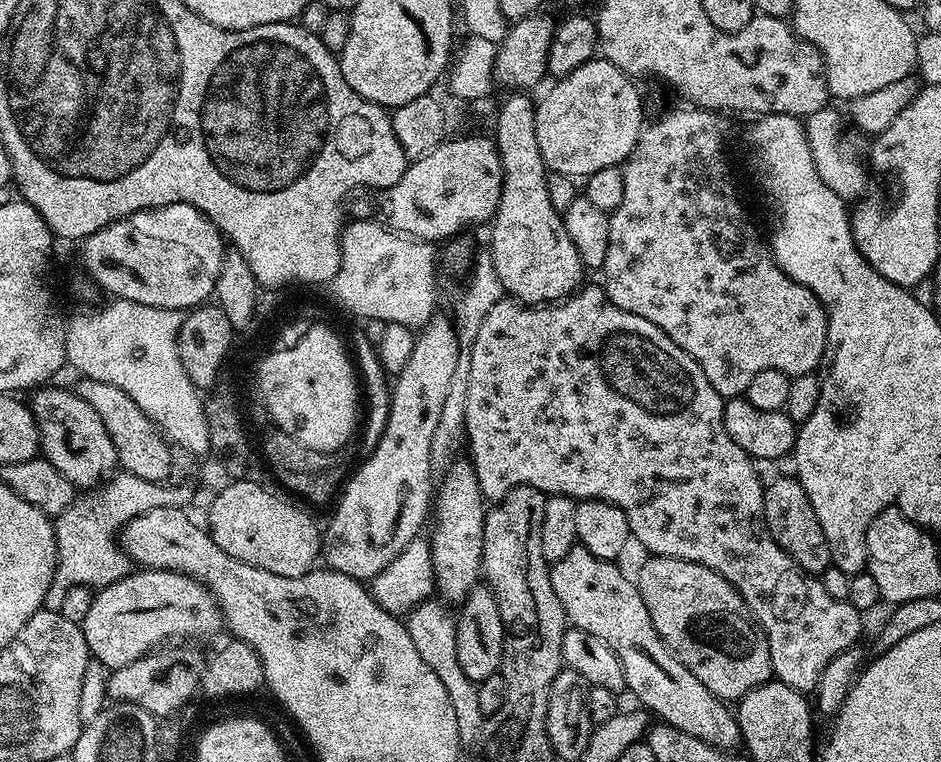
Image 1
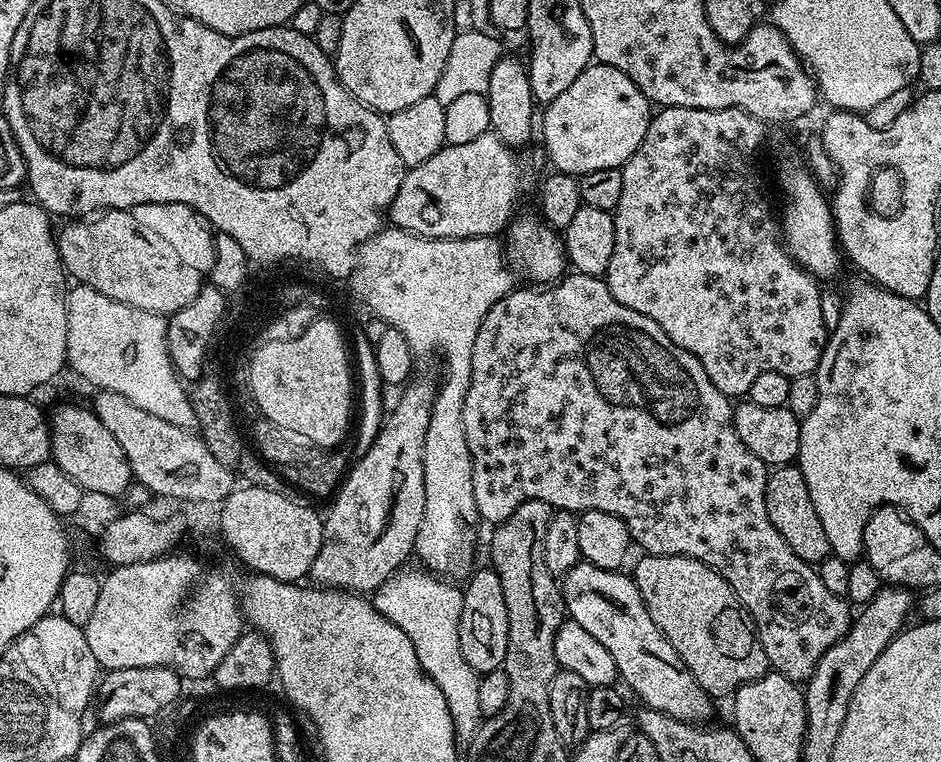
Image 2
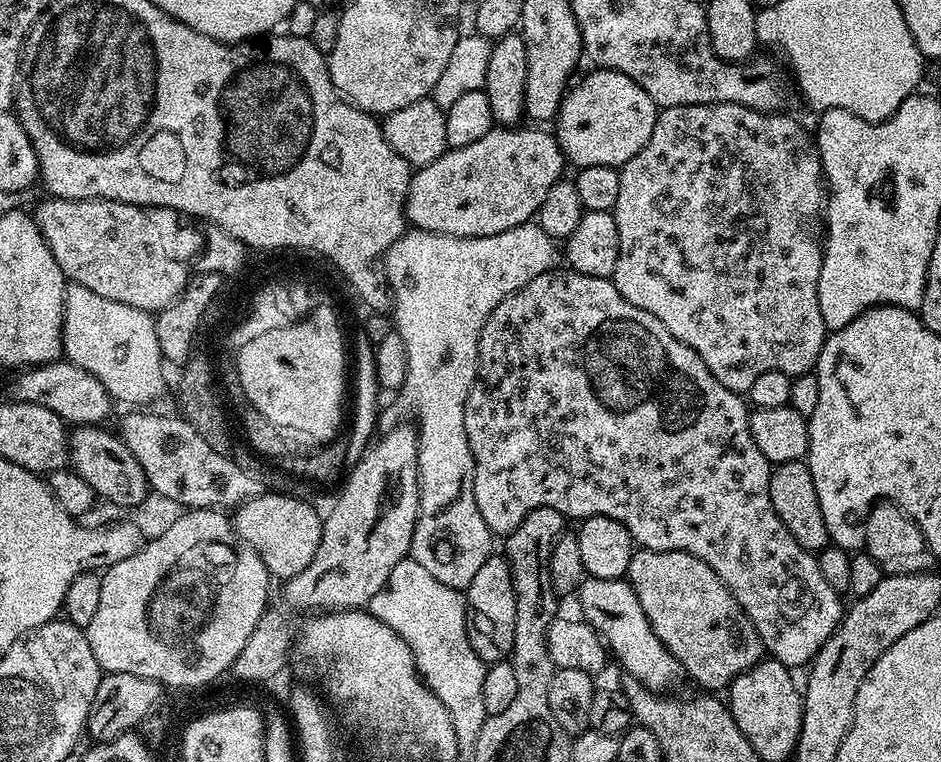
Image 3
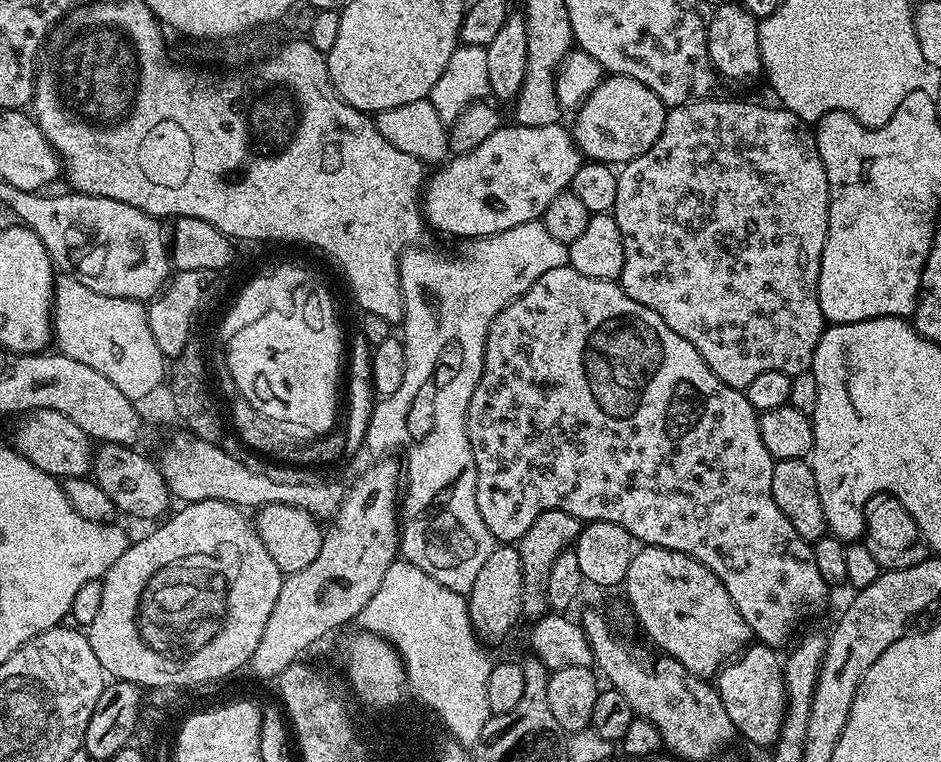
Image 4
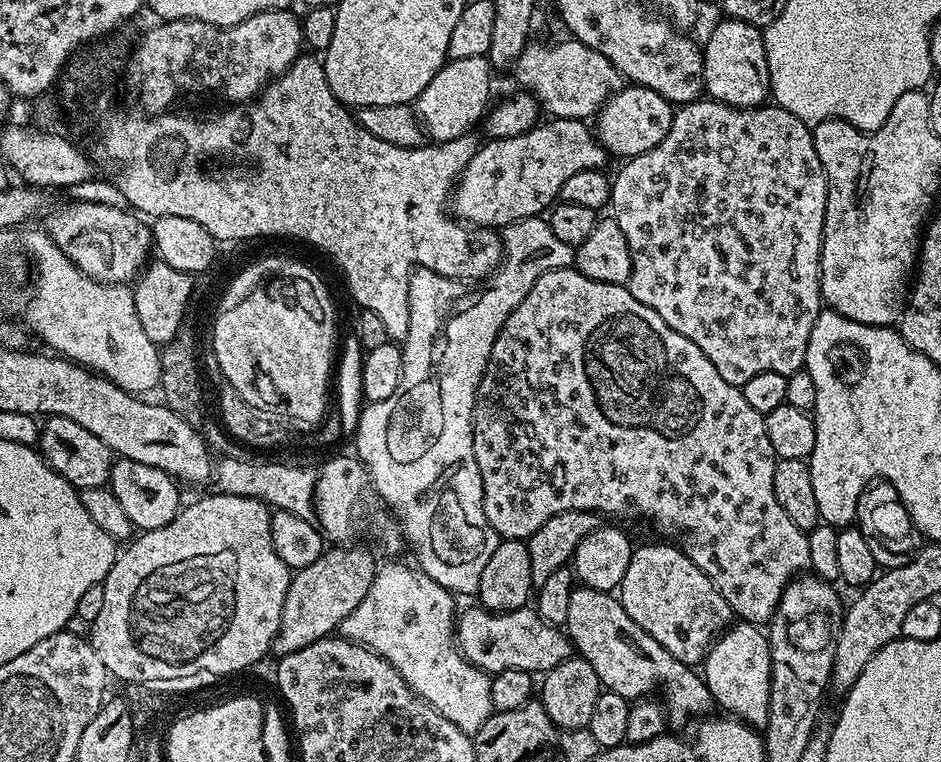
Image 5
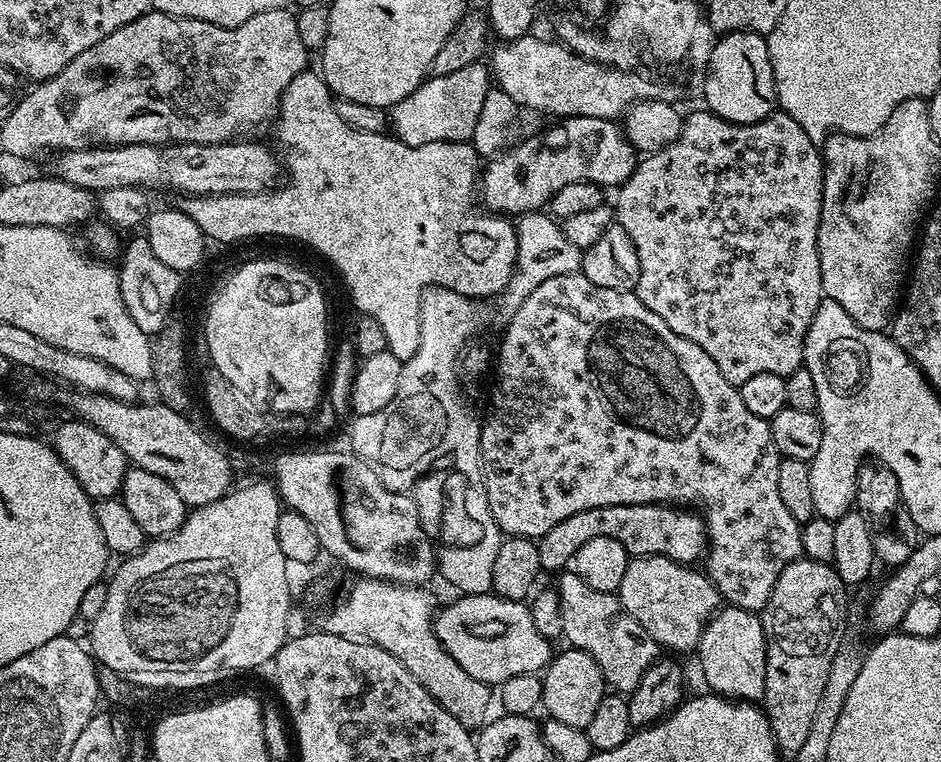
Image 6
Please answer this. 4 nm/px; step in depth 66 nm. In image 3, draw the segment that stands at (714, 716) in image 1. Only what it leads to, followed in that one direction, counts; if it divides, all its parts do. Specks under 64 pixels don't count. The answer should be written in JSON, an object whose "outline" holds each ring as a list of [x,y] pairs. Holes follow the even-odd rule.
{"outline":[[[588,576],[580,583],[579,615],[600,635],[609,653],[622,667],[628,671],[631,679],[642,682],[652,692],[668,694],[681,679],[685,679],[684,667],[662,646],[658,634],[650,626],[650,618],[642,610],[642,602],[638,602],[638,594],[628,585],[627,579],[611,580],[610,578],[594,578]]]}

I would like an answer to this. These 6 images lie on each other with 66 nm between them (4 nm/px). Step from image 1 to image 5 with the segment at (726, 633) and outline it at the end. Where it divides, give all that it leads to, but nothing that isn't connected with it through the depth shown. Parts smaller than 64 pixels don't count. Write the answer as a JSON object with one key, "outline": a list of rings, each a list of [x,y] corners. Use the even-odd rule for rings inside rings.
{"outline":[[[672,542],[644,544],[635,549],[618,589],[620,605],[678,662],[696,666],[708,655],[716,637],[733,623],[732,607],[722,598],[714,582]]]}

